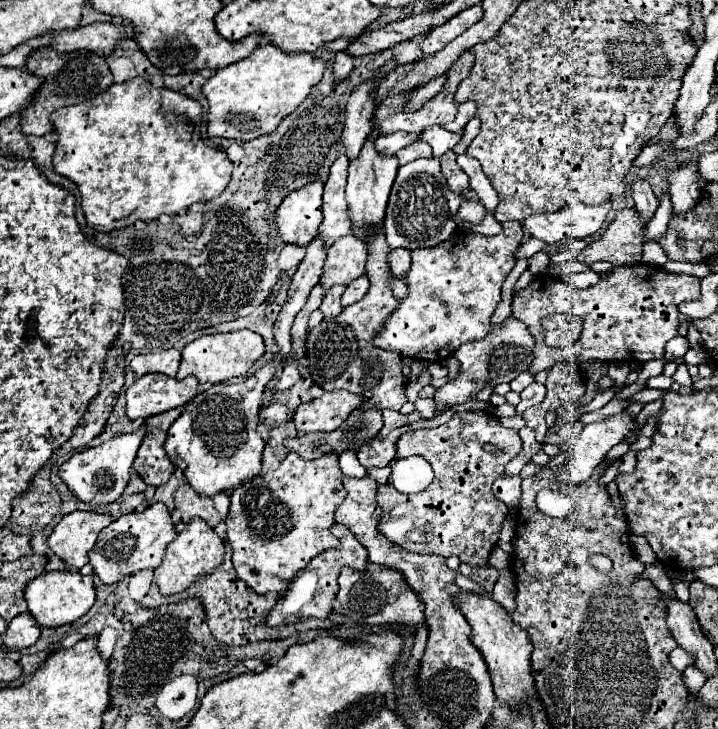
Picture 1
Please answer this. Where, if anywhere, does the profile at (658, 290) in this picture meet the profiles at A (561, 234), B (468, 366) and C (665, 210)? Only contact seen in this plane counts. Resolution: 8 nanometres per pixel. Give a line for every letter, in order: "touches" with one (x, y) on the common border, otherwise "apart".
A: apart
B: touches (524, 324)
C: apart

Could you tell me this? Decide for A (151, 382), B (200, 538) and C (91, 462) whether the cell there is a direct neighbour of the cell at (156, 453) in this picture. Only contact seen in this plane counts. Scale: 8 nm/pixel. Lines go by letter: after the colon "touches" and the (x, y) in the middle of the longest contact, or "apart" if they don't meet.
A: touches (163, 412)
B: apart
C: touches (140, 445)

